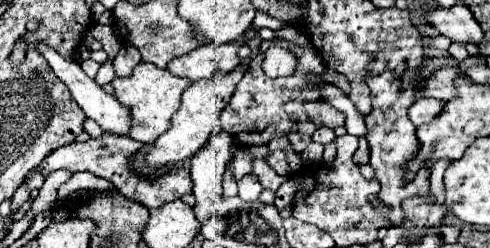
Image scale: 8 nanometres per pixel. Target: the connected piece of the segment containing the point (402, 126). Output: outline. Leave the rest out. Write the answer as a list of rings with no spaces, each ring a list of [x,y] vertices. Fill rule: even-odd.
[[[408,71],[404,73],[402,79],[392,77],[392,73],[382,73],[376,77],[366,77],[366,83],[370,87],[370,95],[372,95],[372,111],[370,115],[366,115],[366,127],[368,127],[368,143],[370,143],[370,165],[376,171],[376,179],[380,179],[382,189],[376,197],[372,197],[372,203],[378,209],[384,209],[384,215],[394,223],[394,225],[402,225],[404,221],[404,211],[402,211],[402,201],[414,195],[420,197],[428,197],[428,169],[420,169],[420,177],[416,177],[416,181],[412,183],[404,183],[402,175],[404,175],[404,165],[408,161],[412,161],[412,157],[416,157],[416,149],[420,149],[420,143],[416,141],[416,129],[412,125],[412,121],[408,121],[408,107],[414,103],[416,95],[418,95],[418,87],[416,87],[418,75],[416,71]]]

